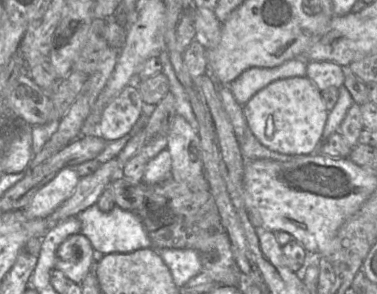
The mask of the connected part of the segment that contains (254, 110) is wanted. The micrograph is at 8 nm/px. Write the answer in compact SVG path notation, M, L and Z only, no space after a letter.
M304 76L270 83L243 105L243 113L248 127L262 145L284 155L305 156L319 150L329 111L322 92Z

